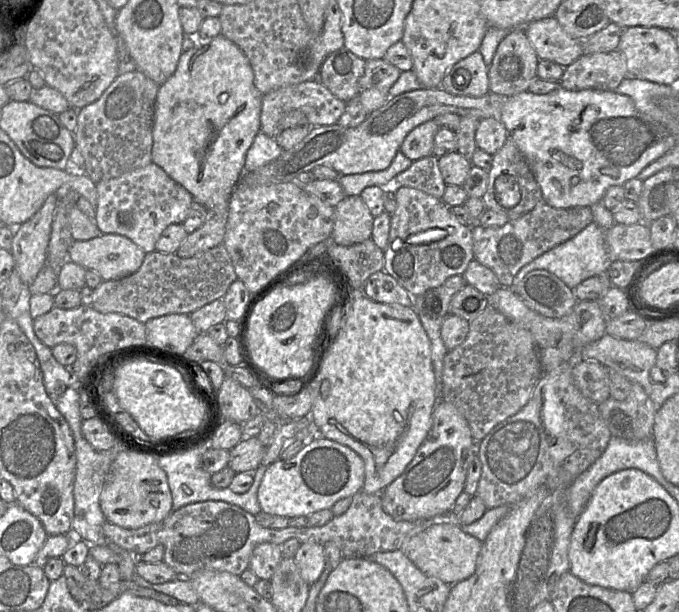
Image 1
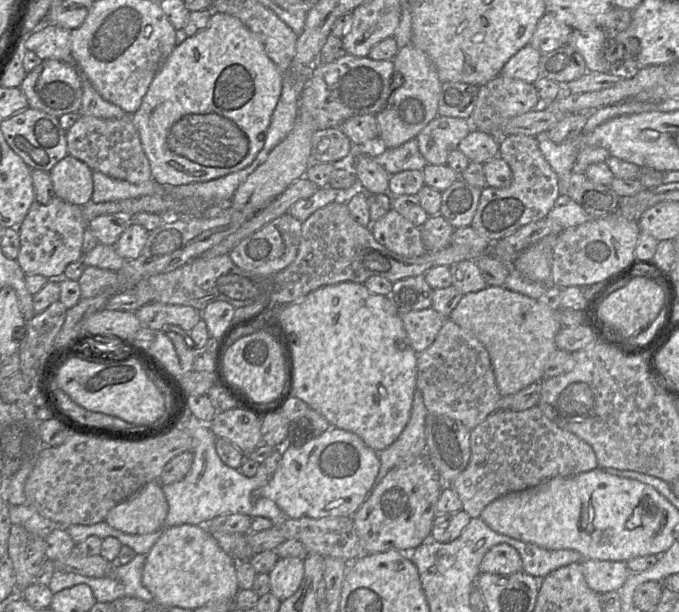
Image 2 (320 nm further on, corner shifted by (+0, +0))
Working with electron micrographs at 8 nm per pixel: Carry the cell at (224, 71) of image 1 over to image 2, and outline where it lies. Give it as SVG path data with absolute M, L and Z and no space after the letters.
M212 12L208 25L193 36L188 36L177 45L153 78L140 108L131 115L143 150L149 160L152 178L160 184L182 185L205 182L242 170L249 166L263 148L273 112L280 98L284 73L267 56L260 38L238 18L226 13Z

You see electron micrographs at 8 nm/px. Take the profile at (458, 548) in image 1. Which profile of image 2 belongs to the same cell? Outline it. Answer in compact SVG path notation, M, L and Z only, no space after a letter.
M506 543L492 546L483 556L480 573L512 574L522 569L522 559L515 548Z

